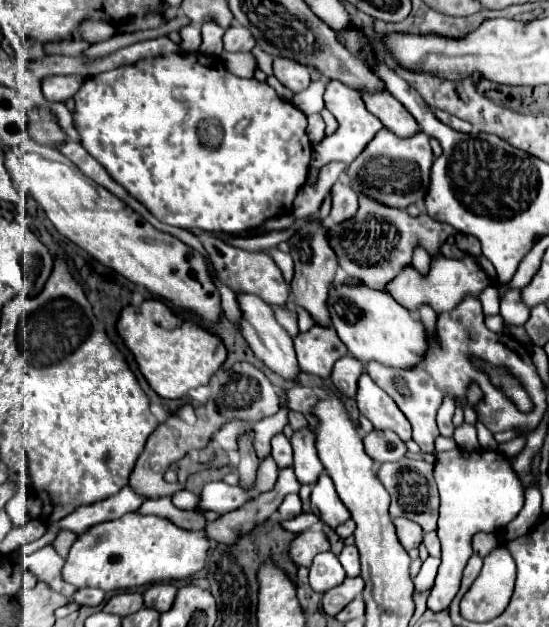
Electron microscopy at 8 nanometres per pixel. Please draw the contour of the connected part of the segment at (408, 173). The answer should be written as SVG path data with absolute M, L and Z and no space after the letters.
M382 127L378 135L362 151L362 155L356 157L356 161L348 167L346 177L354 191L366 193L368 197L378 199L388 207L406 209L410 203L420 201L422 205L424 195L428 191L428 183L430 183L432 161L434 157L428 143L428 135L424 135L422 131L416 131L416 135L408 139L400 139L392 131Z

